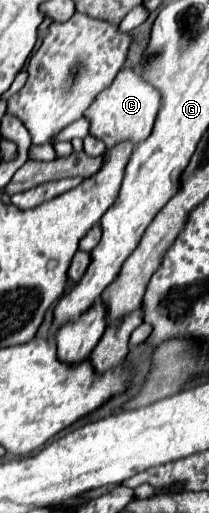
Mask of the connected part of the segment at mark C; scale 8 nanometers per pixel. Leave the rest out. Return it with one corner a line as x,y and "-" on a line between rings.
127,68
119,72
119,76
113,80
109,88
99,92
91,108
87,108
85,116
91,122
91,136
105,142
107,148
113,148
121,142
133,144
143,142
153,130
159,108
161,108
161,94
153,86
145,84
131,68

